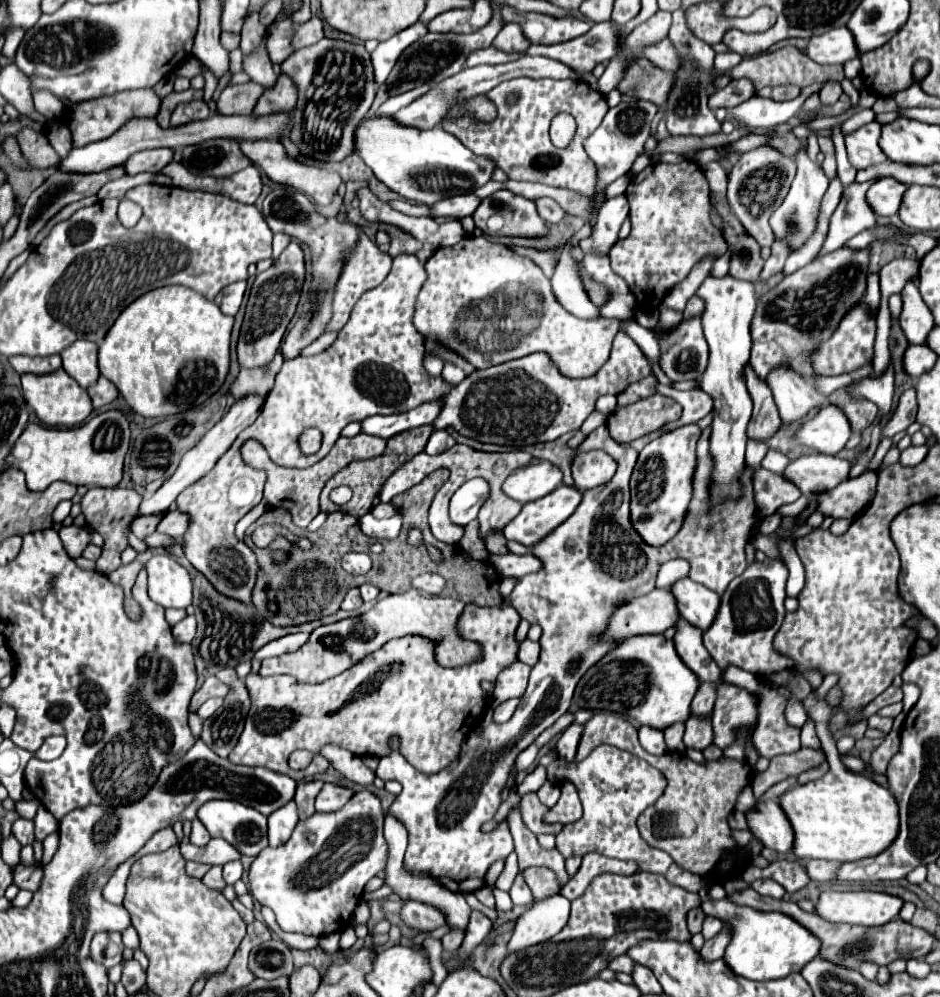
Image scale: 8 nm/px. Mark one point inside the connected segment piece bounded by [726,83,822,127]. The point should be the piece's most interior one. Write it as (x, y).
(757, 110)

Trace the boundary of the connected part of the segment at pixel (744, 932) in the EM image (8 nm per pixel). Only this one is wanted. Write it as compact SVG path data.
M730 899L704 901L700 907L706 915L732 923L732 941L726 947L724 961L740 977L748 977L754 981L782 979L790 973L802 971L802 967L816 959L816 955L820 953L820 941L816 941L816 937L812 937L808 929L804 929L802 925L798 925L798 921L784 913L766 913L750 907L738 907Z

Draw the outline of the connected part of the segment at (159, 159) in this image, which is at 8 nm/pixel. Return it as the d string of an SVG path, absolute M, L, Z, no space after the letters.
M144 149L140 153L134 153L126 163L126 173L134 175L140 171L160 171L164 169L174 157L172 149Z

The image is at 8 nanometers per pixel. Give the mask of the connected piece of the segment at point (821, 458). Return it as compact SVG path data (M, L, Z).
M806 455L794 459L786 471L784 477L790 479L804 497L812 497L818 493L824 493L828 489L834 489L842 481L848 479L850 463L834 457L834 455Z

